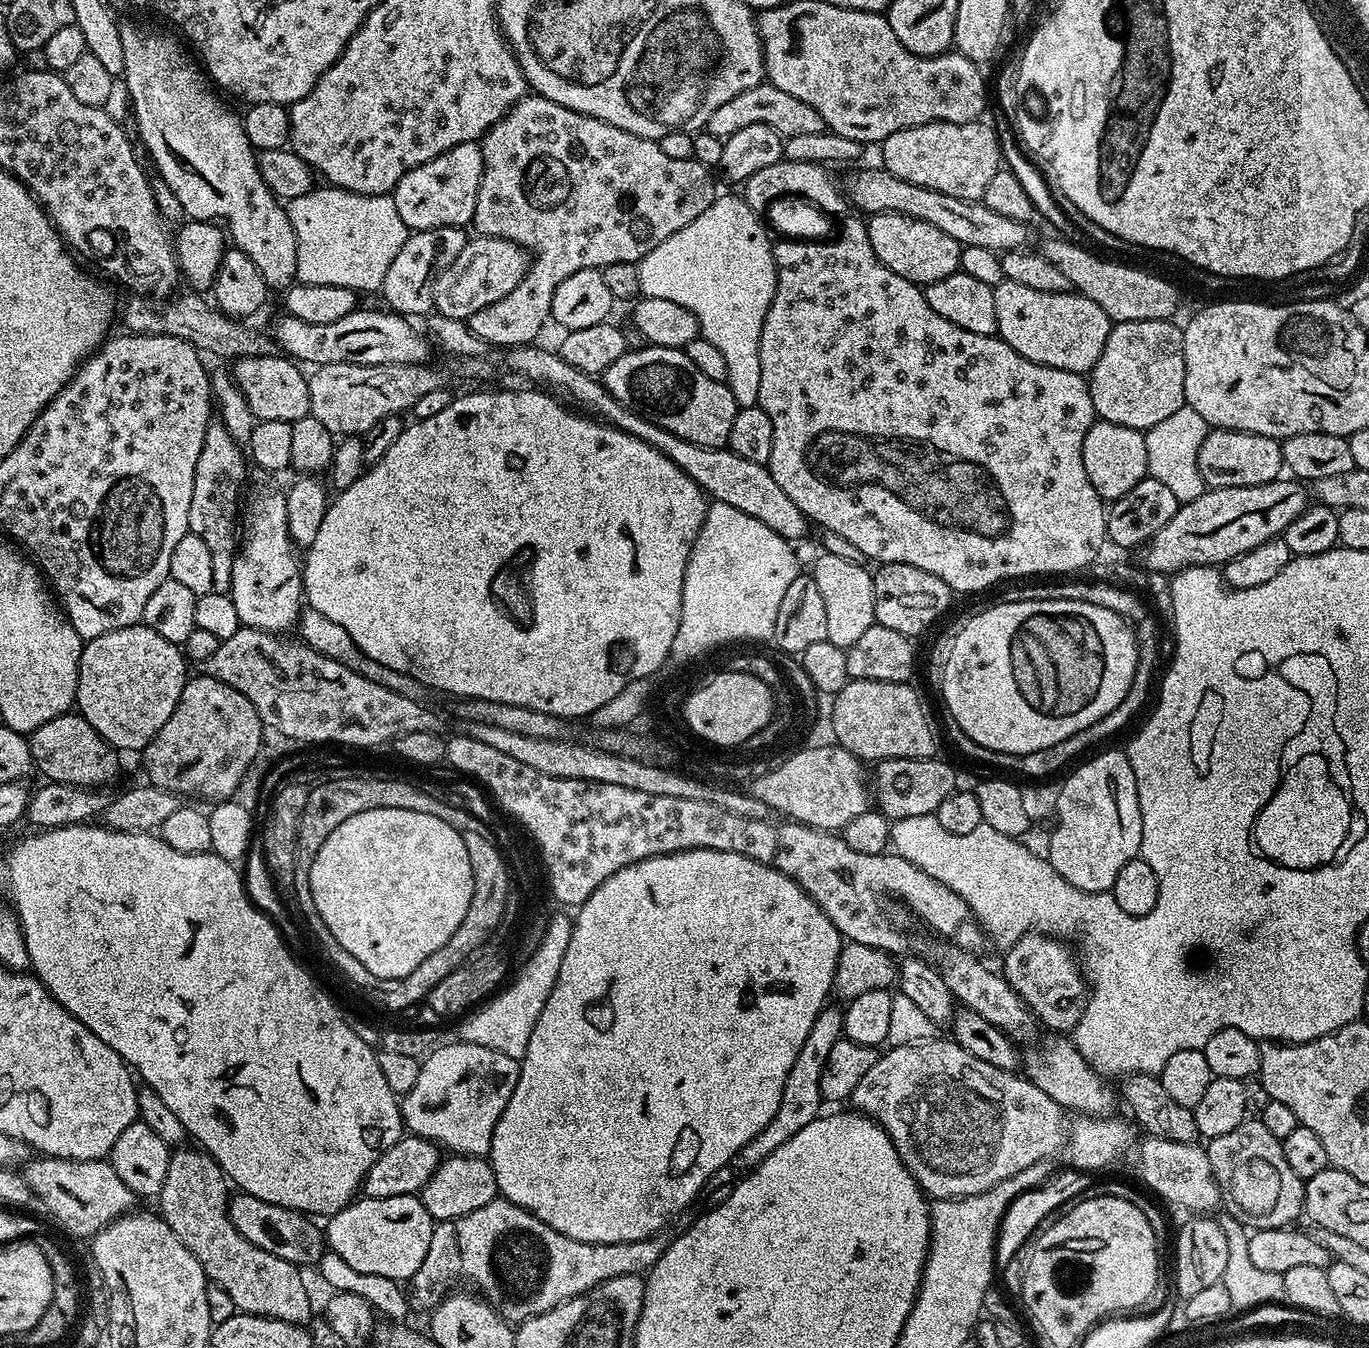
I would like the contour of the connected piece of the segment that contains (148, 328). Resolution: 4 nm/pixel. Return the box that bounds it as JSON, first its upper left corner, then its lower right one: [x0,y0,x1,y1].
[124,294,278,358]

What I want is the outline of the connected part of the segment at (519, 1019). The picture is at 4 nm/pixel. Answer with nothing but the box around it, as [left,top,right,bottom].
[458,916,573,1061]

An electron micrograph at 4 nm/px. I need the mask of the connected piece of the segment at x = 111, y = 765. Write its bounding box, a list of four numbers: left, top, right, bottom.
[30,714,120,790]

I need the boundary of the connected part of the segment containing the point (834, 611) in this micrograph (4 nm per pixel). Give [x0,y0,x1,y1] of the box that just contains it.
[810,552,876,650]

